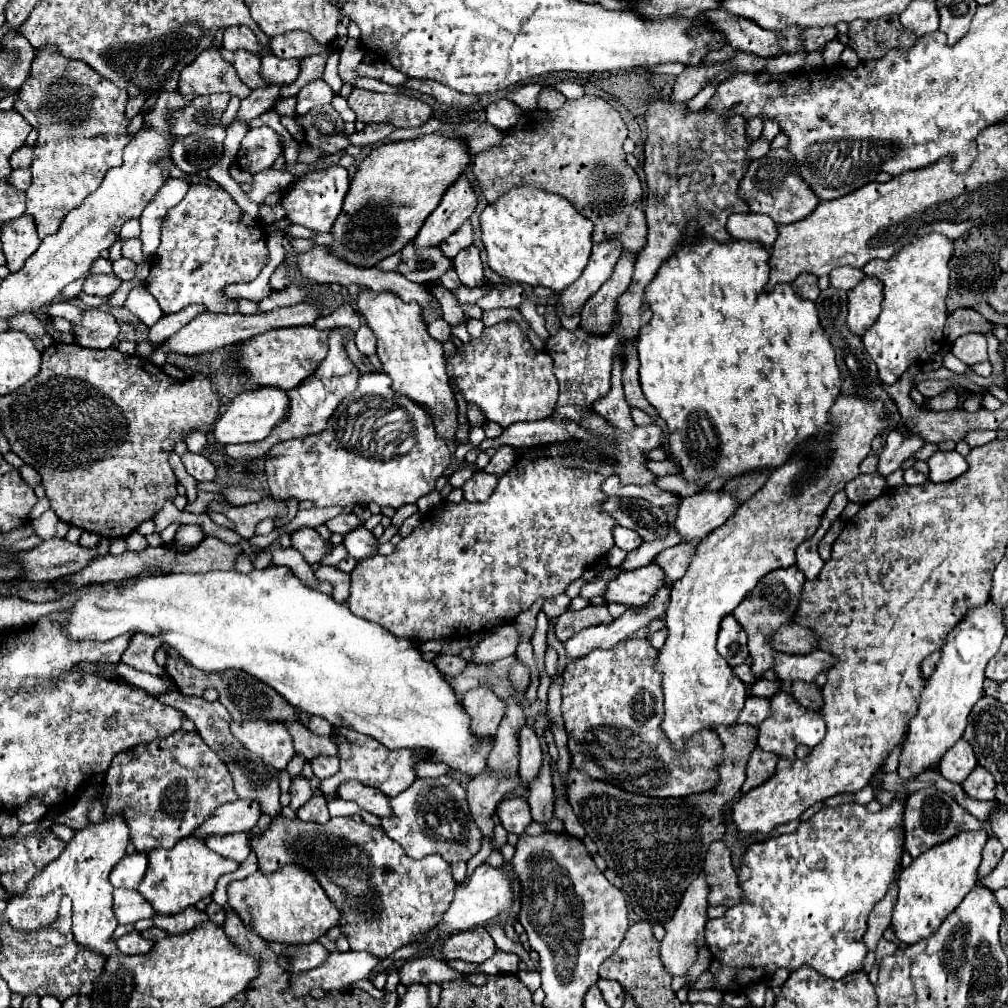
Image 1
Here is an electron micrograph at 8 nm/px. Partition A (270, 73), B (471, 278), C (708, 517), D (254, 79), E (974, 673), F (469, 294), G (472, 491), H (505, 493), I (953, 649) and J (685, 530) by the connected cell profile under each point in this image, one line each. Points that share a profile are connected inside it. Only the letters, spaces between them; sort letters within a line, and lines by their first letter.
A
B
C J
D
E I
F
G
H

